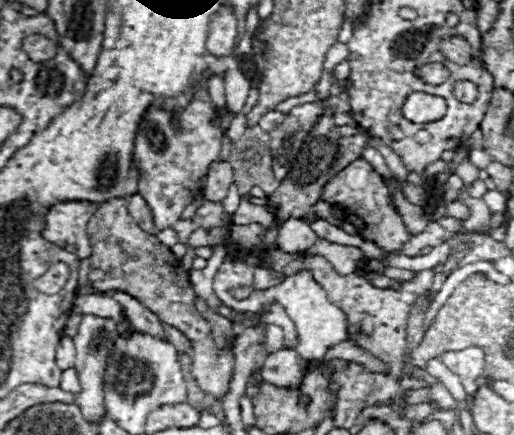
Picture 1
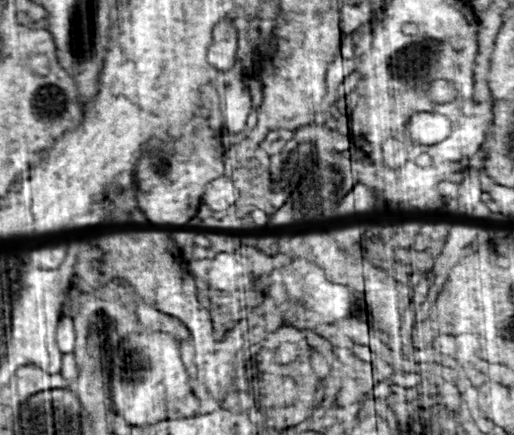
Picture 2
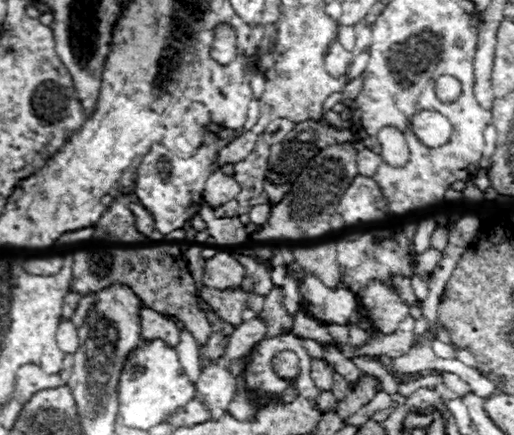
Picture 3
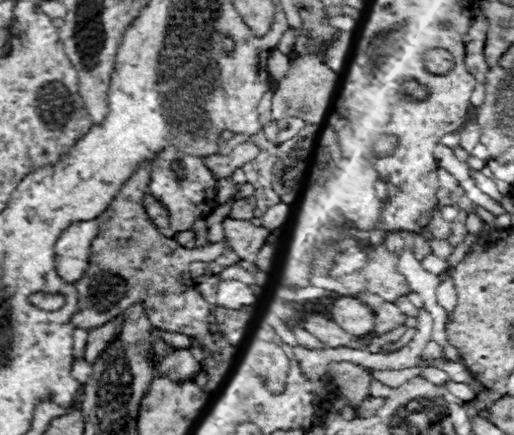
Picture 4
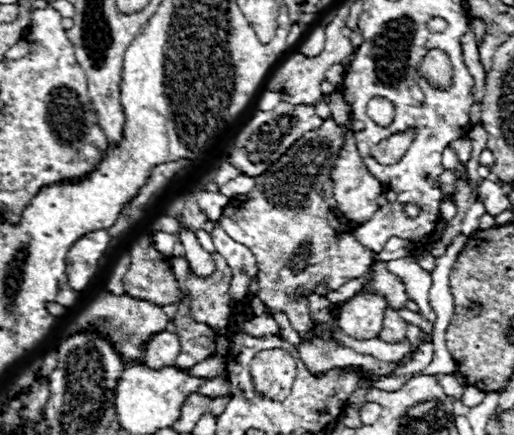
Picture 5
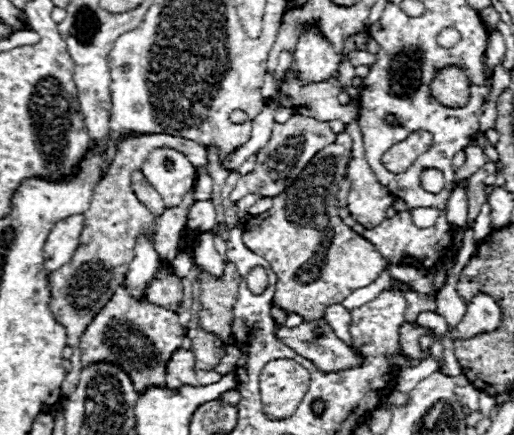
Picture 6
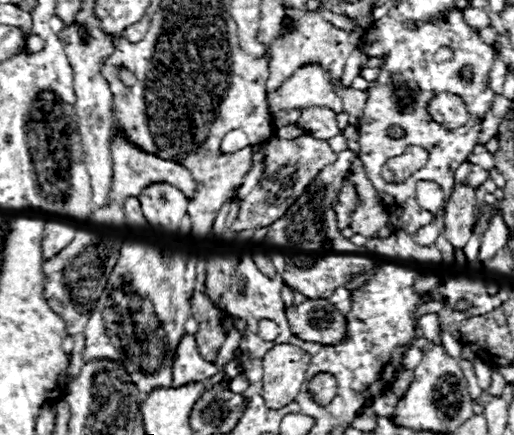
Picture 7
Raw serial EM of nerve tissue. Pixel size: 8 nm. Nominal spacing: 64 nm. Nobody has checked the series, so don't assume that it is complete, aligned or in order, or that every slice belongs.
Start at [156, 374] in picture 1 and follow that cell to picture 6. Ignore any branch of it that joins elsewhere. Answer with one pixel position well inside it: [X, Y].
[163, 416]

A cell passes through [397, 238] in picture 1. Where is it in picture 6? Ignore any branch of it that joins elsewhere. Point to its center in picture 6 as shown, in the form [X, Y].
[368, 201]

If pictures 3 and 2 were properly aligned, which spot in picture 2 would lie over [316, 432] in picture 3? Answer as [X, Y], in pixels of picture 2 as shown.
[315, 419]

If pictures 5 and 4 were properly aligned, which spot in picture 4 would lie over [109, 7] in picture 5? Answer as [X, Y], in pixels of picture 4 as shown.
[103, 8]

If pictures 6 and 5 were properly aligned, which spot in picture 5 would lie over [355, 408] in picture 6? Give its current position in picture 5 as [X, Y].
[345, 400]

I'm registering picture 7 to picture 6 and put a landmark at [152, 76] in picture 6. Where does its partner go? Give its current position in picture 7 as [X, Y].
[149, 94]

